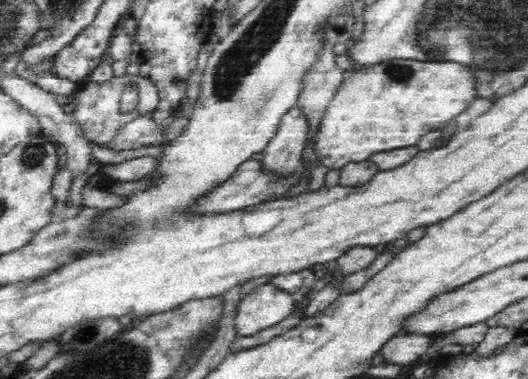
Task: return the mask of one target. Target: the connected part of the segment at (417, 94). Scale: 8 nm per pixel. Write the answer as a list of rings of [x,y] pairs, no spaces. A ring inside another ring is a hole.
[[[400,59],[380,63],[370,71],[358,73],[344,81],[329,103],[320,133],[316,137],[318,152],[328,171],[341,168],[349,161],[362,161],[371,153],[414,146],[432,131],[444,131],[448,123],[465,113],[480,98],[480,82],[472,66],[462,62],[418,61]]]

